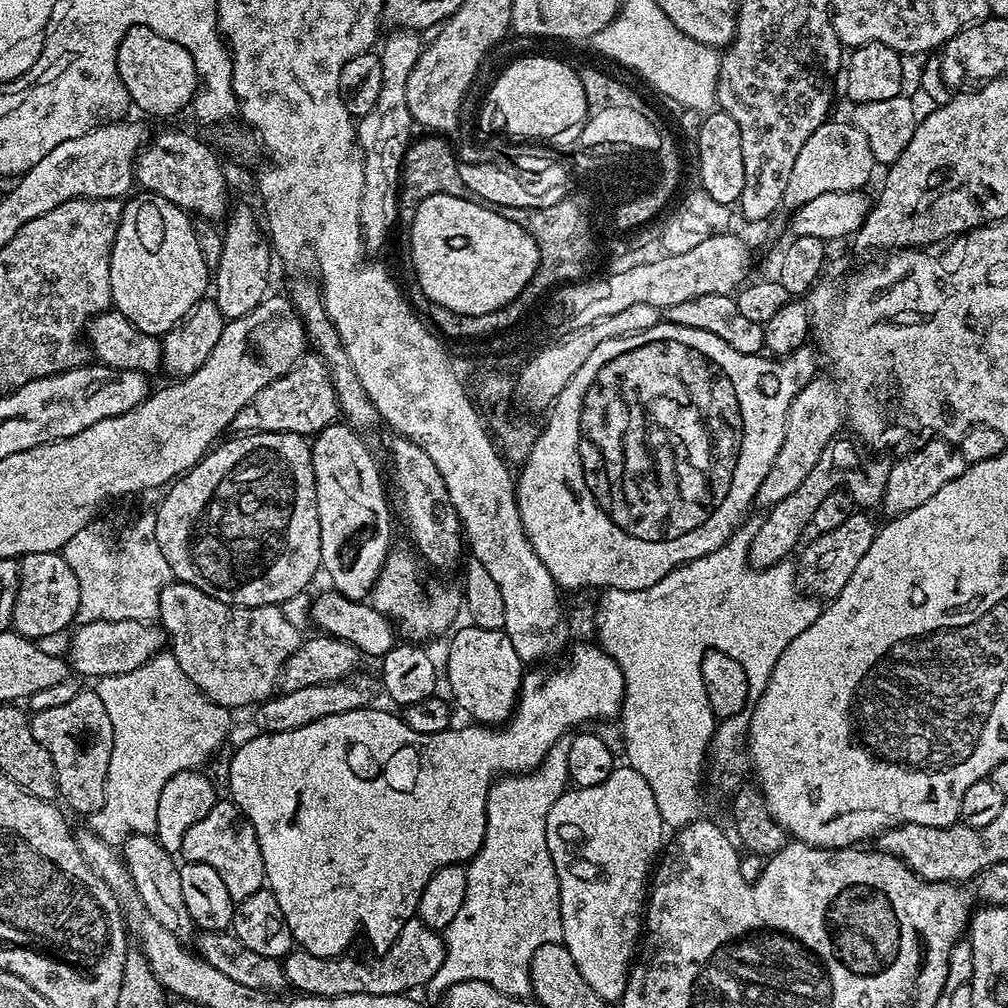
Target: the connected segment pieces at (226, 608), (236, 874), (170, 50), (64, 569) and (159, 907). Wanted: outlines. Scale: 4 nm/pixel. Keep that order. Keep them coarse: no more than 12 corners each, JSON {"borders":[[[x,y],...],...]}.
{"borders":[[[189,584],[159,627],[186,678],[237,710],[277,691],[302,635],[283,607]],[[217,799],[182,838],[187,863],[214,866],[233,902],[265,887],[254,826]],[[150,26],[126,30],[118,74],[148,116],[186,109],[194,60]],[[60,552],[19,557],[12,628],[28,640],[76,620],[79,582]],[[155,835],[124,841],[122,859],[150,918],[177,940],[194,925],[177,857]]]}

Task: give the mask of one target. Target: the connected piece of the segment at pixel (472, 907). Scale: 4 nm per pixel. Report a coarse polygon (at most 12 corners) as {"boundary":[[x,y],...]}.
{"boundary":[[568,746],[504,774],[427,991],[532,996],[562,934],[546,846]]}

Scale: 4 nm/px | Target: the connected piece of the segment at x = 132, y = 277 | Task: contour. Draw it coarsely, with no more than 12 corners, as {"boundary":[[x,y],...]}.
{"boundary":[[124,200],[115,311],[160,338],[210,288],[189,213]]}

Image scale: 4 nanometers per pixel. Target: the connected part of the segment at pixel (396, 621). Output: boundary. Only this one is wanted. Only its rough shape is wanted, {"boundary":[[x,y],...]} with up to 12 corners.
{"boundary":[[389,551],[370,603],[405,641],[457,623],[462,592],[420,584],[421,561]]}

